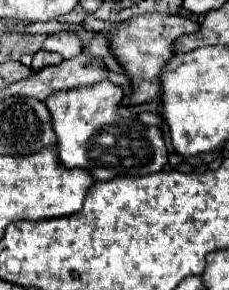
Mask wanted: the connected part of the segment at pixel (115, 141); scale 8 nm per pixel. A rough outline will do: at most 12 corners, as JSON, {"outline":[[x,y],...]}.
{"outline":[[110,81],[46,99],[64,167],[150,175],[162,131],[122,117]]}

